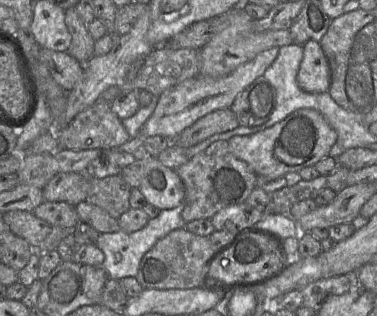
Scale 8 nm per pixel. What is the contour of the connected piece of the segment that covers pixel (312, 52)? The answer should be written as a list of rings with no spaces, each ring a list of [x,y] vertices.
[[[308,41],[302,46],[303,58],[297,74],[299,88],[308,93],[325,93],[330,86],[327,58],[318,42]]]

